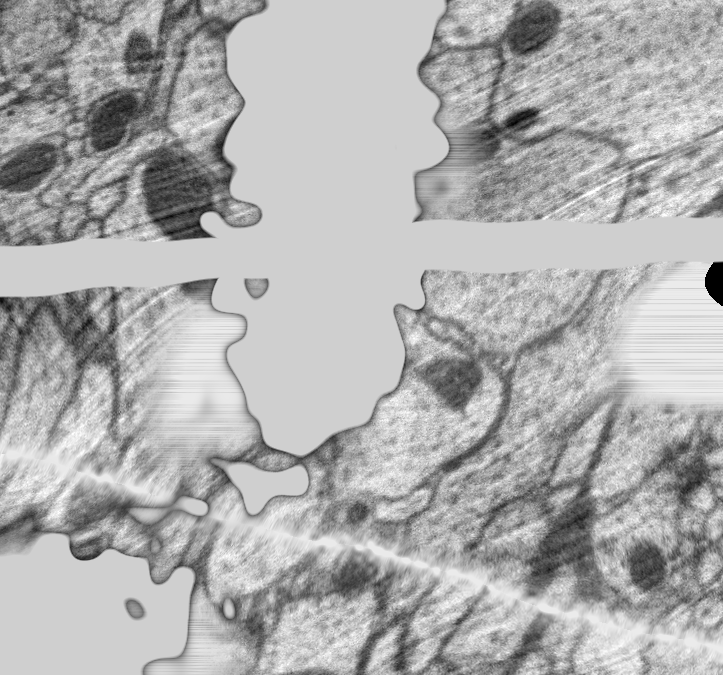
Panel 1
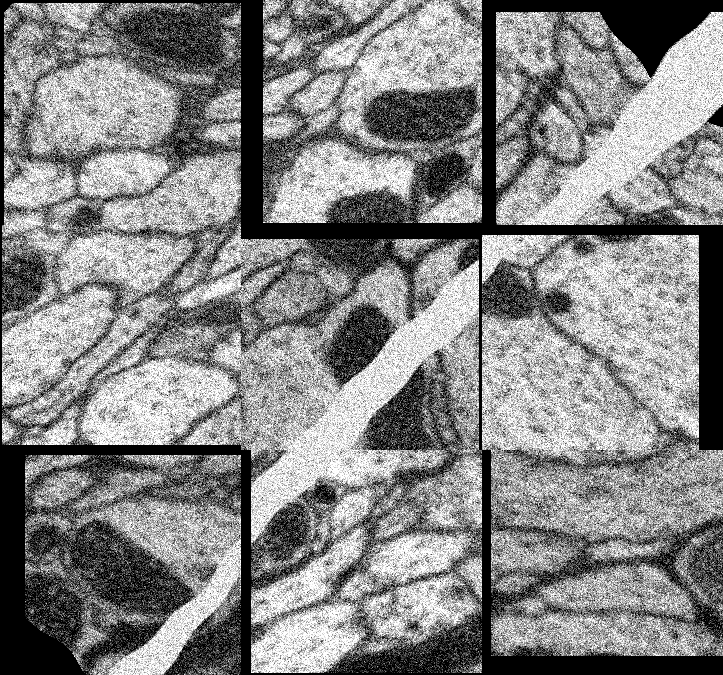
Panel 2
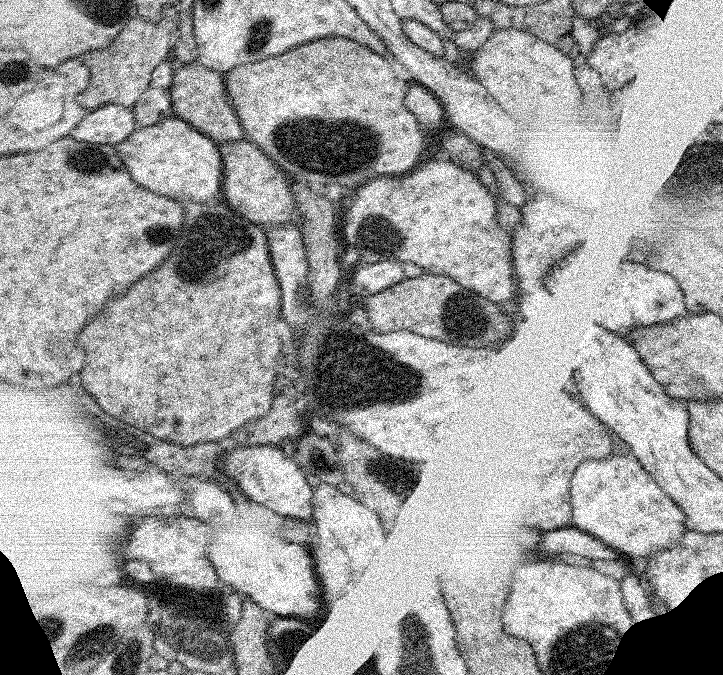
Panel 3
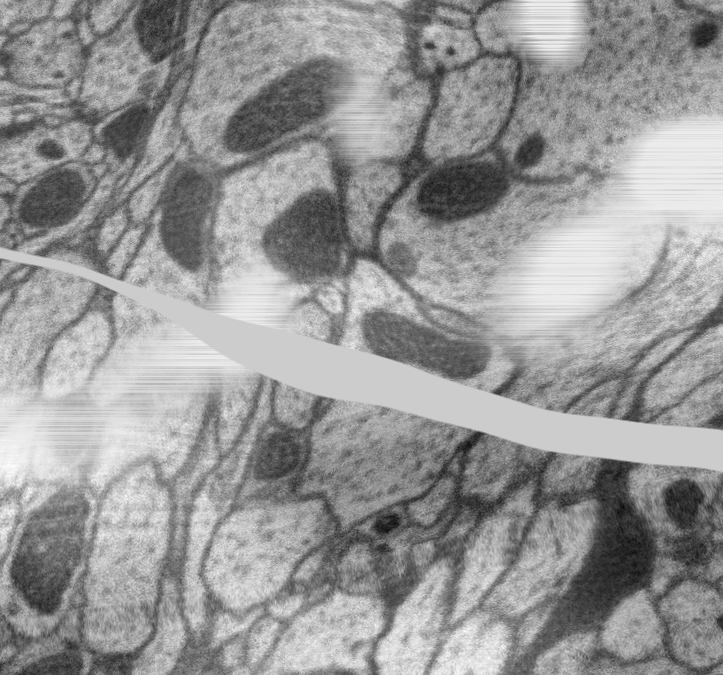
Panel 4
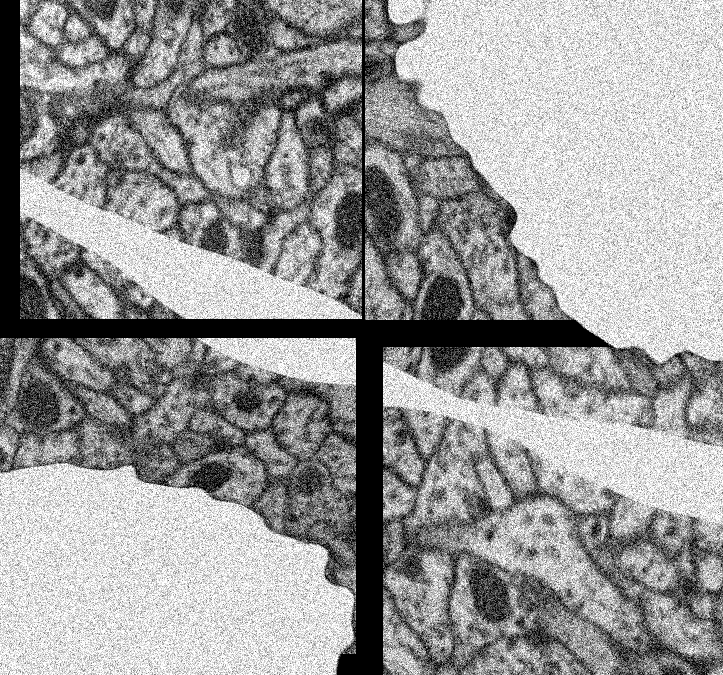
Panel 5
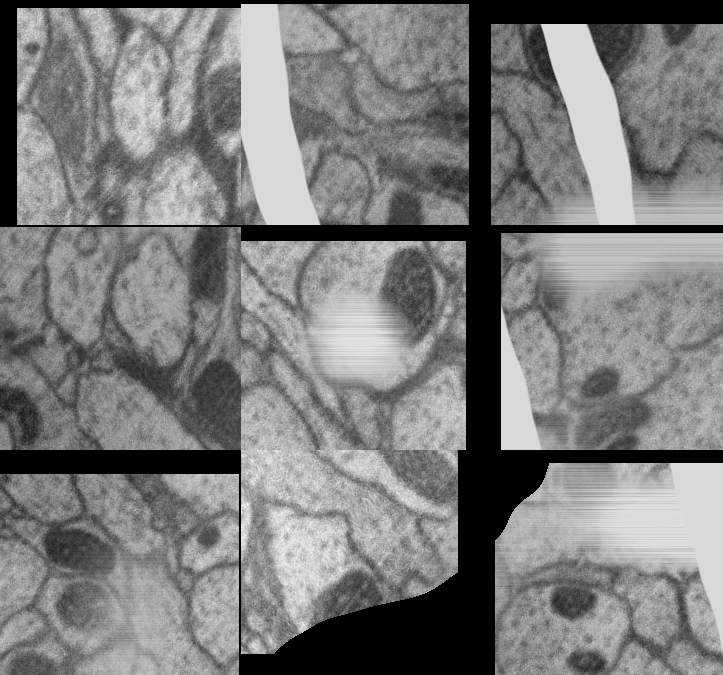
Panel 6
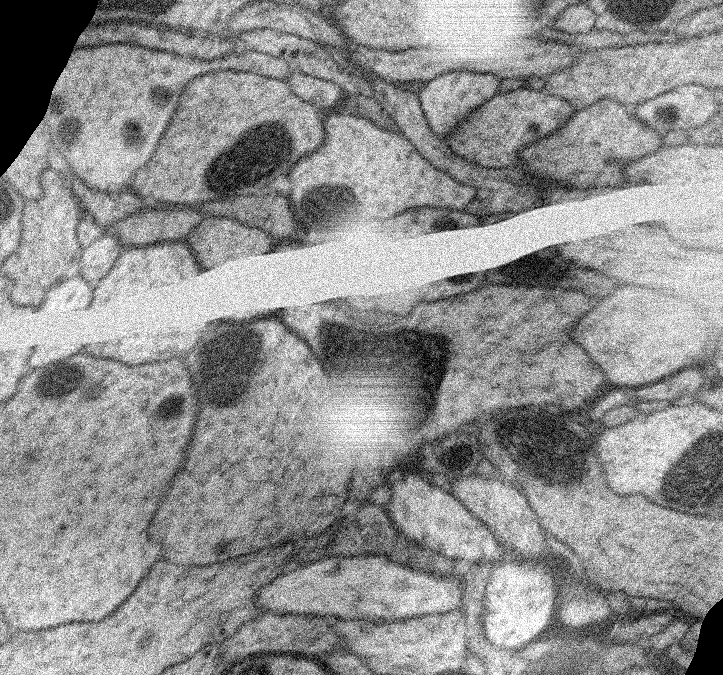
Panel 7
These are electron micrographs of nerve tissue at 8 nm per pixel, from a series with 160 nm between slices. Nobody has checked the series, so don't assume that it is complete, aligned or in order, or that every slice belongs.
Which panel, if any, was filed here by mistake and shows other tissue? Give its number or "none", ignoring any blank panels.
5

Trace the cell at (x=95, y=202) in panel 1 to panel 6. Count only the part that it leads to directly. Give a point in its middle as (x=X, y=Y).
(x=554, y=645)

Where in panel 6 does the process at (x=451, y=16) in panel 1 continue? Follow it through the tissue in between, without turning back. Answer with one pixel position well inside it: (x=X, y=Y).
(x=517, y=290)

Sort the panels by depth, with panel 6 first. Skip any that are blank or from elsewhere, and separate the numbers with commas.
6, 3, 7, 2, 4, 1

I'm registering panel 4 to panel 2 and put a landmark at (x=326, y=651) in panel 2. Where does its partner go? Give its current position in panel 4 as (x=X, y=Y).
(x=516, y=623)

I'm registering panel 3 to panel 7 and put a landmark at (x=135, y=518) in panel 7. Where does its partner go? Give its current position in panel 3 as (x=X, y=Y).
(x=61, y=315)

